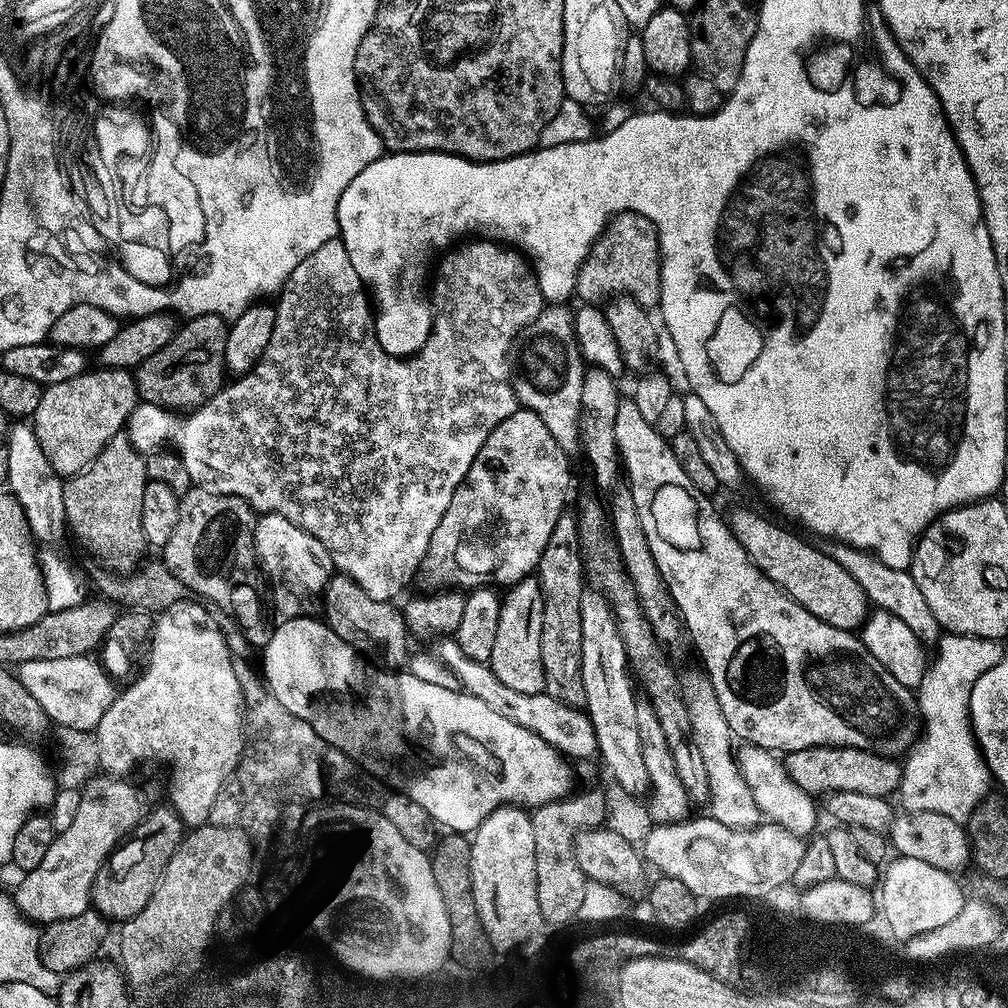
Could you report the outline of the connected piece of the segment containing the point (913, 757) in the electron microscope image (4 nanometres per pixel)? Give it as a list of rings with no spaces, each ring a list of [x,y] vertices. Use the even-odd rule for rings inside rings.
[[[941,635],[938,641],[940,654],[931,661],[918,689],[918,711],[924,733],[905,757],[898,789],[898,797],[905,811],[936,812],[946,814],[951,820],[967,821],[992,786],[991,769],[983,756],[977,740],[974,720],[970,714],[972,690],[977,687],[982,674],[988,673],[1002,658],[1005,649],[1001,641],[987,640],[981,636]]]

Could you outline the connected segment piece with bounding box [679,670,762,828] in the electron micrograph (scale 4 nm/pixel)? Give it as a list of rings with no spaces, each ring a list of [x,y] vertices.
[[[703,671],[688,672],[679,677],[680,691],[686,702],[686,710],[690,714],[692,741],[706,766],[706,782],[708,783],[707,803],[712,804],[710,815],[713,820],[722,822],[731,828],[755,828],[762,817],[752,797],[750,786],[746,786],[746,778],[742,778],[740,764],[734,751],[734,737],[726,722],[726,714],[722,714],[722,706],[718,706],[718,698],[714,694],[714,686],[708,681]]]

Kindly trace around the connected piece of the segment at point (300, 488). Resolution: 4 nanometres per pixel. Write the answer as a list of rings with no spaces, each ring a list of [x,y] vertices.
[[[332,238],[332,240],[324,240],[317,248],[313,247],[309,251],[308,255],[305,256],[302,262],[298,262],[298,266],[294,266],[294,270],[288,275],[288,279],[284,281],[279,293],[278,299],[275,301],[274,307],[276,309],[276,321],[274,322],[274,330],[270,334],[270,342],[266,346],[266,350],[262,354],[262,358],[252,368],[252,371],[245,372],[236,380],[232,385],[229,383],[227,386],[221,387],[220,391],[215,396],[210,397],[204,405],[200,408],[195,409],[191,414],[185,418],[181,424],[176,424],[176,420],[171,411],[158,407],[157,404],[145,404],[143,402],[137,403],[136,408],[133,409],[132,413],[128,416],[128,422],[126,425],[126,435],[128,441],[131,442],[132,447],[141,454],[151,454],[161,447],[160,444],[163,440],[173,440],[175,451],[180,457],[180,461],[186,466],[186,470],[190,474],[193,485],[210,488],[214,492],[221,492],[227,496],[237,496],[243,500],[247,500],[253,508],[256,509],[257,513],[267,514],[273,512],[278,514],[282,518],[286,518],[290,522],[294,522],[294,526],[298,526],[302,530],[306,530],[314,538],[318,538],[318,542],[322,542],[322,546],[326,546],[328,551],[332,553],[332,559],[335,567],[339,569],[343,575],[348,576],[355,582],[360,589],[366,594],[370,594],[370,598],[375,600],[387,600],[389,602],[395,601],[396,595],[407,586],[411,580],[417,575],[420,569],[420,564],[424,561],[424,555],[426,550],[430,546],[430,538],[434,538],[434,530],[438,530],[438,522],[442,522],[442,514],[446,514],[446,506],[450,506],[450,498],[454,498],[454,494],[458,490],[458,486],[466,478],[466,474],[470,470],[470,466],[474,462],[474,458],[478,458],[478,450],[482,450],[482,442],[486,442],[488,435],[492,433],[494,428],[498,426],[498,422],[502,422],[506,418],[510,418],[510,414],[514,414],[518,411],[517,400],[400,400],[400,388],[413,387],[413,379],[402,378],[398,372],[390,372],[388,368],[370,368],[370,336],[364,336],[364,328],[368,328],[368,310],[364,312],[368,306],[370,306],[369,297],[366,295],[366,289],[364,283],[358,278],[358,270],[354,270],[354,266],[350,264],[350,254],[346,250],[346,246],[339,238]]]

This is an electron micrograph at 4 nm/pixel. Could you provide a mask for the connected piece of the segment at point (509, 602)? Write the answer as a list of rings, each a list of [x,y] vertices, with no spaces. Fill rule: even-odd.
[[[535,575],[511,585],[503,593],[498,614],[498,635],[494,638],[494,654],[490,667],[504,686],[519,694],[543,693],[548,688],[548,679],[542,666],[542,626],[544,625],[545,590]]]

